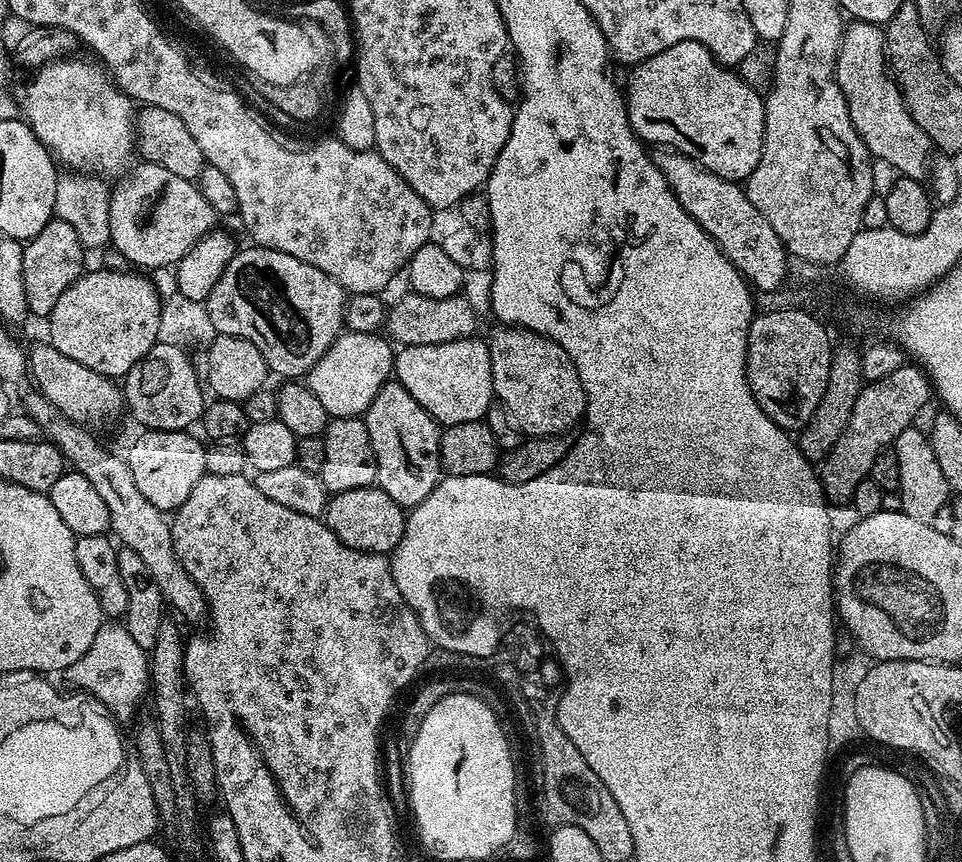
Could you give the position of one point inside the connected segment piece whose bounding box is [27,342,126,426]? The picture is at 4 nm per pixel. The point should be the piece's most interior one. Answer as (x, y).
(86, 397)

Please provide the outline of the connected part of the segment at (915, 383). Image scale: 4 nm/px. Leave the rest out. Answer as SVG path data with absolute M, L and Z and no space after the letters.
M906 362L898 370L886 374L886 378L869 380L854 402L850 422L842 430L842 438L834 442L830 454L825 456L818 468L820 484L824 487L825 501L833 505L847 505L858 482L869 479L872 475L874 458L889 446L895 445L902 430L913 427L916 415L933 399L934 393L928 373L915 363Z

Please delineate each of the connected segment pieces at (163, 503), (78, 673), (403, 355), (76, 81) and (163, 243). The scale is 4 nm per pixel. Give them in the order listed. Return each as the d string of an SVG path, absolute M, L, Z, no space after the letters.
M144 430L141 436L132 444L132 449L126 452L128 469L134 474L134 482L138 491L151 502L159 512L175 513L176 509L190 498L190 490L198 486L198 482L206 475L205 445L199 444L191 435L191 431L158 432Z
M123 626L117 628L105 627L94 638L93 651L87 652L73 668L67 669L66 676L80 683L81 689L94 695L97 701L113 717L128 720L132 710L140 699L145 699L150 688L150 656L134 638L130 638L128 629Z
M480 338L442 342L438 346L403 345L394 356L394 376L441 426L483 421L494 402L490 350Z
M92 58L76 59L55 60L45 64L43 68L35 69L29 75L32 77L24 88L24 97L22 95L19 97L19 111L32 128L32 133L48 147L48 151L61 165L69 164L67 167L72 170L105 168L108 172L116 172L115 174L123 173L129 167L128 159L131 158L132 152L134 156L136 139L134 101L117 86L102 63Z
M140 162L140 165L134 168L121 175L117 179L121 180L117 182L116 188L114 184L110 192L111 247L116 247L116 252L122 259L137 264L140 267L137 269L172 268L188 253L190 246L194 246L194 242L198 242L207 232L217 227L217 214L210 202L202 198L200 189L193 181L178 178L178 174L170 174L170 170L165 170L163 166L154 166L147 162Z

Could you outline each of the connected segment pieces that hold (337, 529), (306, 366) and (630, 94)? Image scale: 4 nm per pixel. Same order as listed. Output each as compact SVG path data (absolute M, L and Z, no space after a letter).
M359 488L337 492L327 501L322 519L341 542L359 552L391 554L395 552L398 542L402 542L405 509L401 508L390 494L379 488Z
M259 246L241 247L235 258L222 270L222 278L218 278L218 286L210 290L206 305L214 330L221 336L237 336L246 338L246 342L254 342L268 364L269 373L276 372L280 378L304 378L309 370L330 350L330 346L340 336L345 327L346 293L344 287L330 274L322 274L318 266L310 266L310 262L302 262L302 258L294 258L294 254L282 254L282 250L261 248Z
M687 40L662 50L662 54L654 54L654 58L646 58L635 65L631 72L628 92L626 88L628 121L645 145L660 144L656 146L680 152L722 178L747 181L754 166L758 166L758 158L764 145L765 97L746 86L739 71L716 61L710 50L706 50L706 46Z

